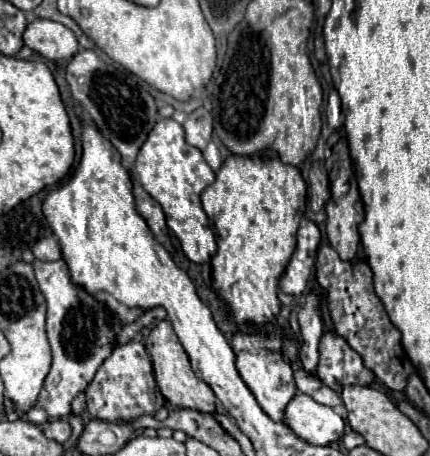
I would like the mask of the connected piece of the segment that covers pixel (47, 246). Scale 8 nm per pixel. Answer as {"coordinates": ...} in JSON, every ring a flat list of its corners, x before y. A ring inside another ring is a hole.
{"coordinates":[[54,235,40,239,40,241,32,247,32,251,34,251,34,257,36,257,36,259,42,259,42,261,56,261,56,259,62,257,60,245,58,245,58,241,56,241]]}

